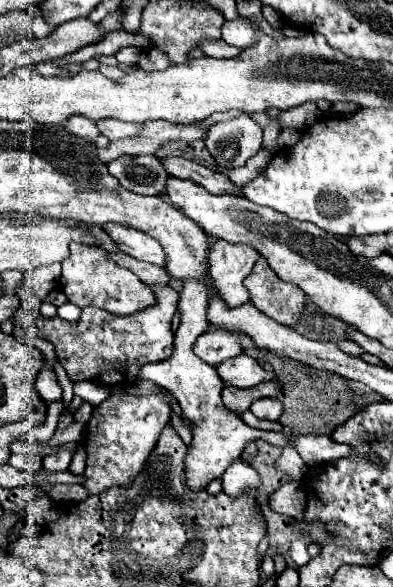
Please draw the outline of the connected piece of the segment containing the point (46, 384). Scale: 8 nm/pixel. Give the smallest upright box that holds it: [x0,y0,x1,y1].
[37,362,61,404]

